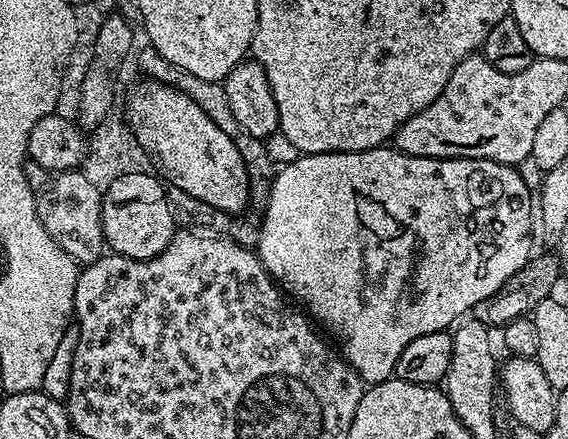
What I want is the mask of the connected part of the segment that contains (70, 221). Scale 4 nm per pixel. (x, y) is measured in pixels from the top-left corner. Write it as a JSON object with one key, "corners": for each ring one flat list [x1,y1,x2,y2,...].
{"corners":[[79,169,57,173,49,181,48,187,39,191,36,207,42,228,46,228,53,240,77,263,97,262,105,253,101,197,101,187,90,184]]}

